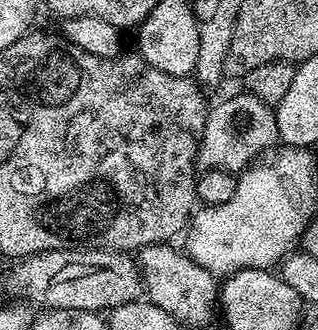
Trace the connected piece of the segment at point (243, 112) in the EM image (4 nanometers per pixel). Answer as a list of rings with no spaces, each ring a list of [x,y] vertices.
[[[254,94],[234,95],[231,99],[223,101],[219,107],[209,108],[202,142],[198,144],[197,166],[202,169],[219,169],[227,173],[241,173],[255,162],[254,159],[265,147],[270,147],[274,142],[279,142],[278,117],[273,106],[266,104],[265,98],[258,98]]]

